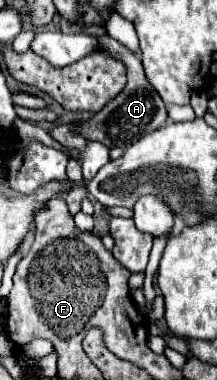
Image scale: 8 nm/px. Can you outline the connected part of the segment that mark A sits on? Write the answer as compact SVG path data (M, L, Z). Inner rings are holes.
M102 36L98 38L98 46L106 52L110 52L112 56L116 56L120 62L124 62L126 70L128 70L128 84L122 90L122 94L118 94L118 98L114 98L114 102L108 102L98 114L94 114L90 120L80 122L74 132L80 134L86 140L96 140L102 142L104 146L112 148L128 148L130 144L138 142L138 138L142 138L144 134L158 130L158 126L166 126L168 122L168 112L166 112L166 104L162 102L162 98L158 98L158 94L154 94L154 90L150 90L150 84L146 82L144 76L144 68L140 58L136 58L126 46L122 46L118 40L110 38L110 36Z

